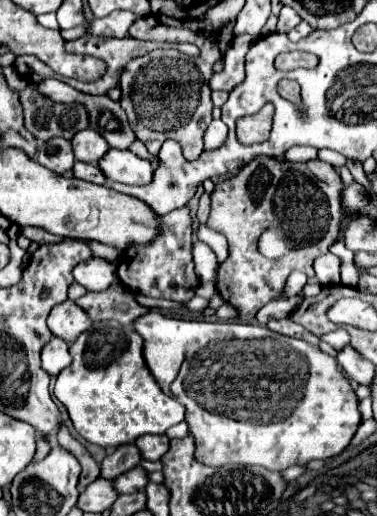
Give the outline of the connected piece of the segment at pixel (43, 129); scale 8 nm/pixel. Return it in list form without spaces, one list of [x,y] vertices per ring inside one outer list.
[[[34,85],[20,91],[20,103],[24,107],[24,125],[38,141],[48,141],[62,133],[64,139],[72,139],[80,129],[88,127],[86,109],[82,105],[48,101],[36,93]]]

